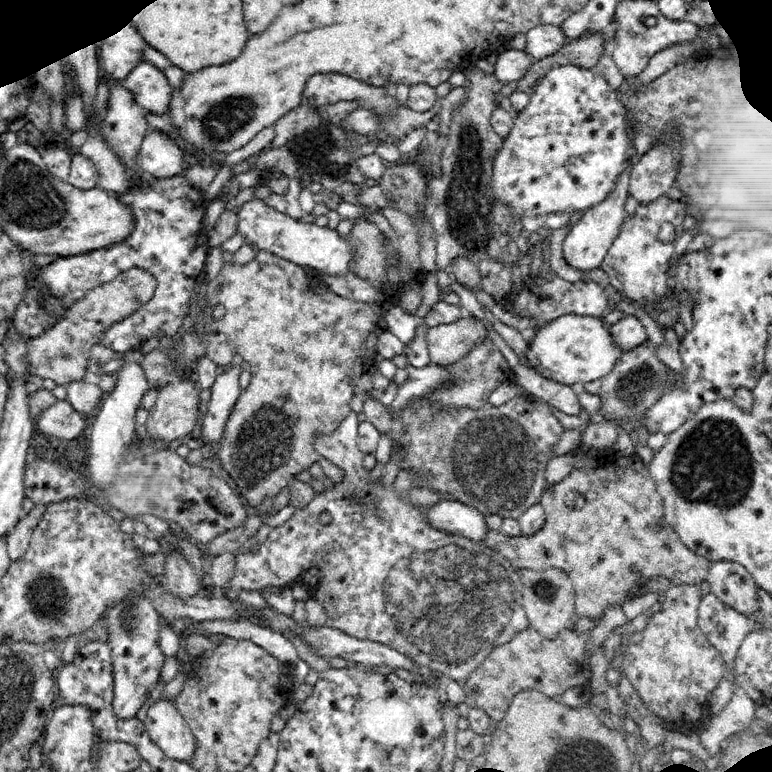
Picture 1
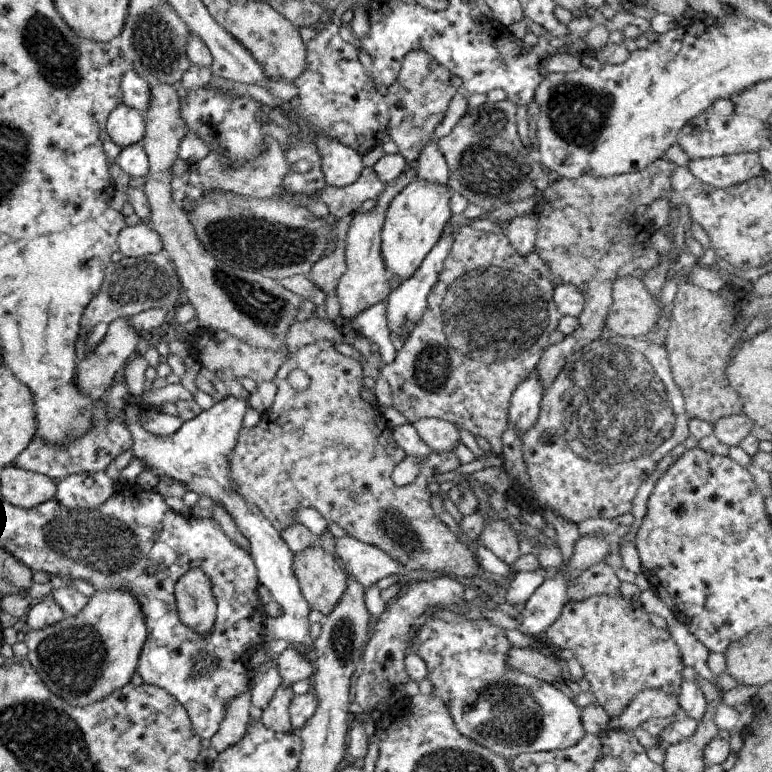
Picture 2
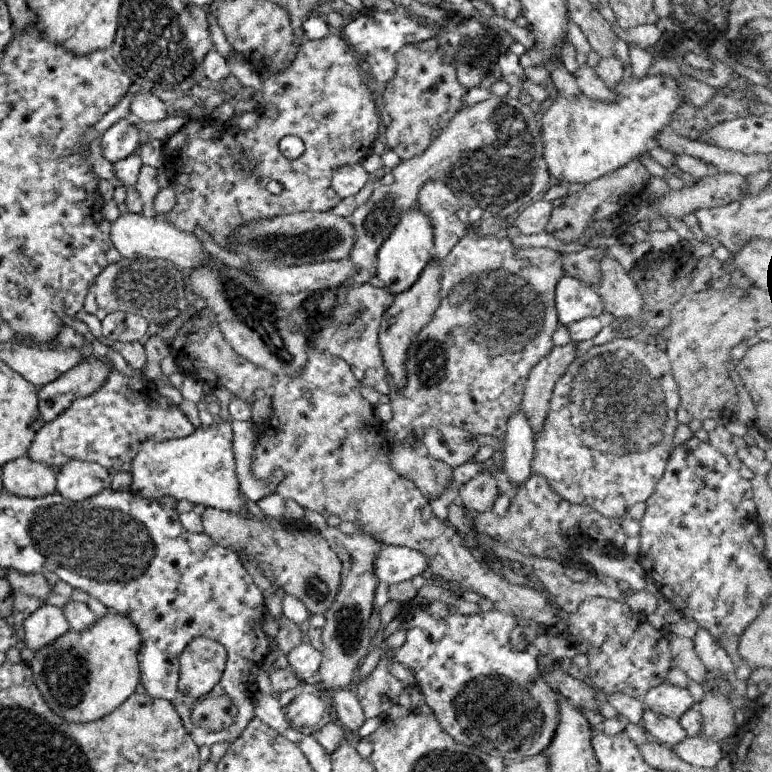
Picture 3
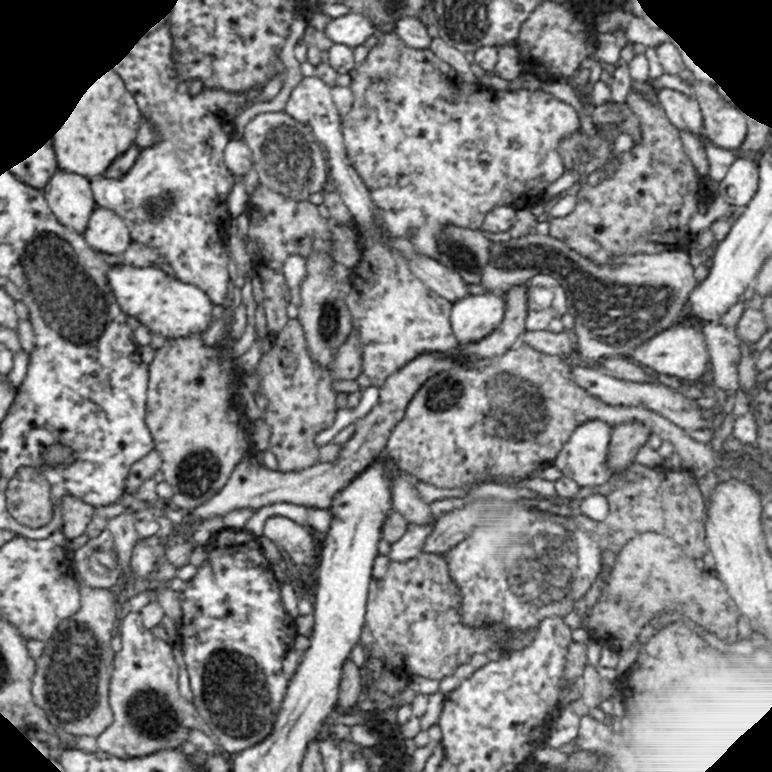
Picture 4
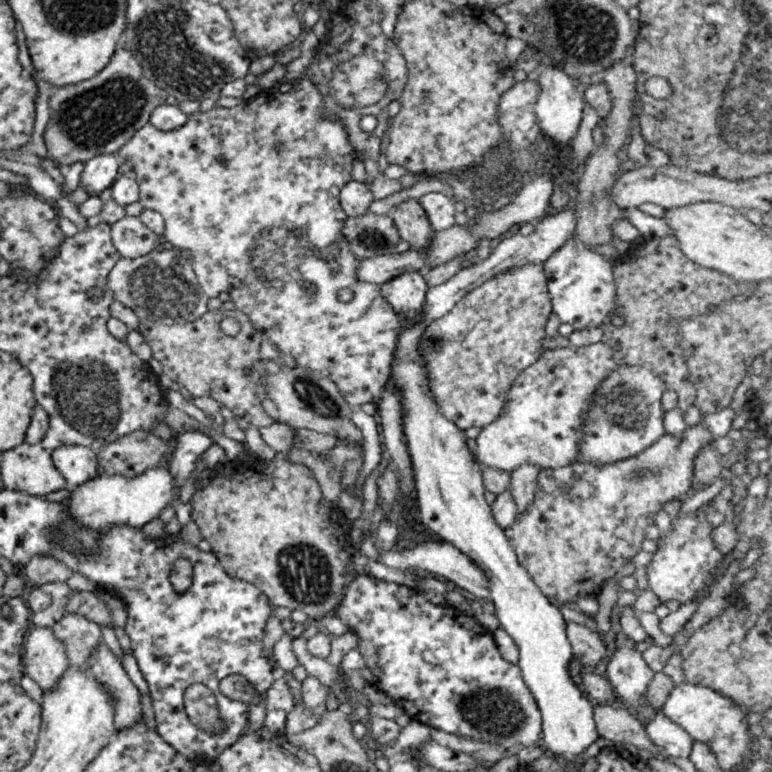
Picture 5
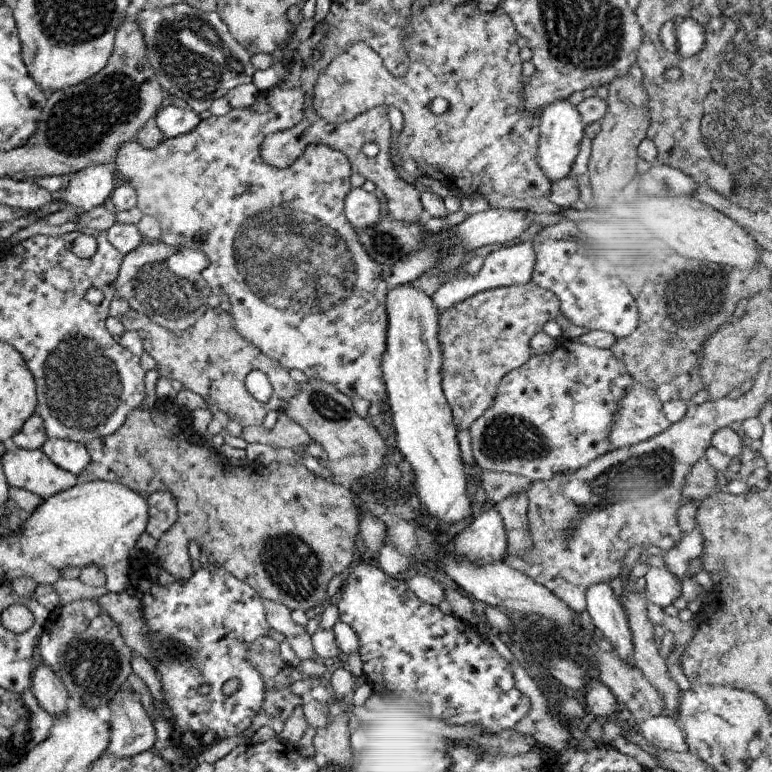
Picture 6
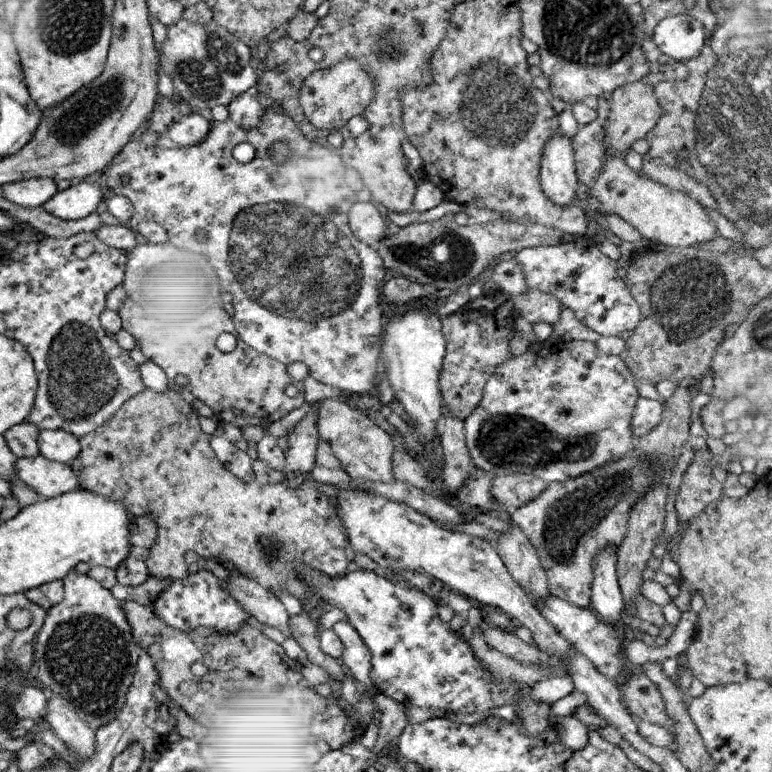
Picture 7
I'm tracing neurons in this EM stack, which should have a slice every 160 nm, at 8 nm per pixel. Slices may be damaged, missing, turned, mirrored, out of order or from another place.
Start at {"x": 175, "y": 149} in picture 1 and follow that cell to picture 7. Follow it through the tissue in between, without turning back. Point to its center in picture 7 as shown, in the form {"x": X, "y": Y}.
{"x": 58, "y": 445}

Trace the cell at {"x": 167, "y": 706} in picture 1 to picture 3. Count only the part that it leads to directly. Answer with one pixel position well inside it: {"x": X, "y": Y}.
{"x": 667, "y": 699}

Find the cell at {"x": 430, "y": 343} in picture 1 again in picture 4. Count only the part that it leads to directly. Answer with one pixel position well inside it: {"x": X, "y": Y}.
{"x": 618, "y": 306}

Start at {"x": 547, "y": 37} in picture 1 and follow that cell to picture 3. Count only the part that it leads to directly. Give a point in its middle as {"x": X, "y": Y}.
{"x": 121, "y": 140}

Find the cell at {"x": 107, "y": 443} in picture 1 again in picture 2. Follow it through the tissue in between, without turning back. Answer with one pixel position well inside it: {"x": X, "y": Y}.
{"x": 198, "y": 454}

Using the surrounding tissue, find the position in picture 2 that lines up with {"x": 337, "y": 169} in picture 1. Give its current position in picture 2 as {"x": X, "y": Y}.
{"x": 167, "y": 350}

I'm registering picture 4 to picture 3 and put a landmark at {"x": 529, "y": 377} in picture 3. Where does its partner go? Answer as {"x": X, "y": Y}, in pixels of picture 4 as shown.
{"x": 495, "y": 479}

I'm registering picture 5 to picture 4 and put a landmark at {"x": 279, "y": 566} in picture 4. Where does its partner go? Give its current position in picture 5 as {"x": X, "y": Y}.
{"x": 435, "y": 590}

